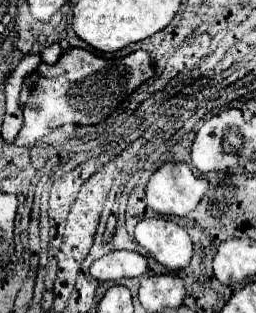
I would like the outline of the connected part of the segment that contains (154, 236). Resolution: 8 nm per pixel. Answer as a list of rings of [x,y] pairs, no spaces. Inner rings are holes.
[[[143,218],[135,228],[135,240],[169,270],[183,270],[193,258],[189,234],[165,218]]]

